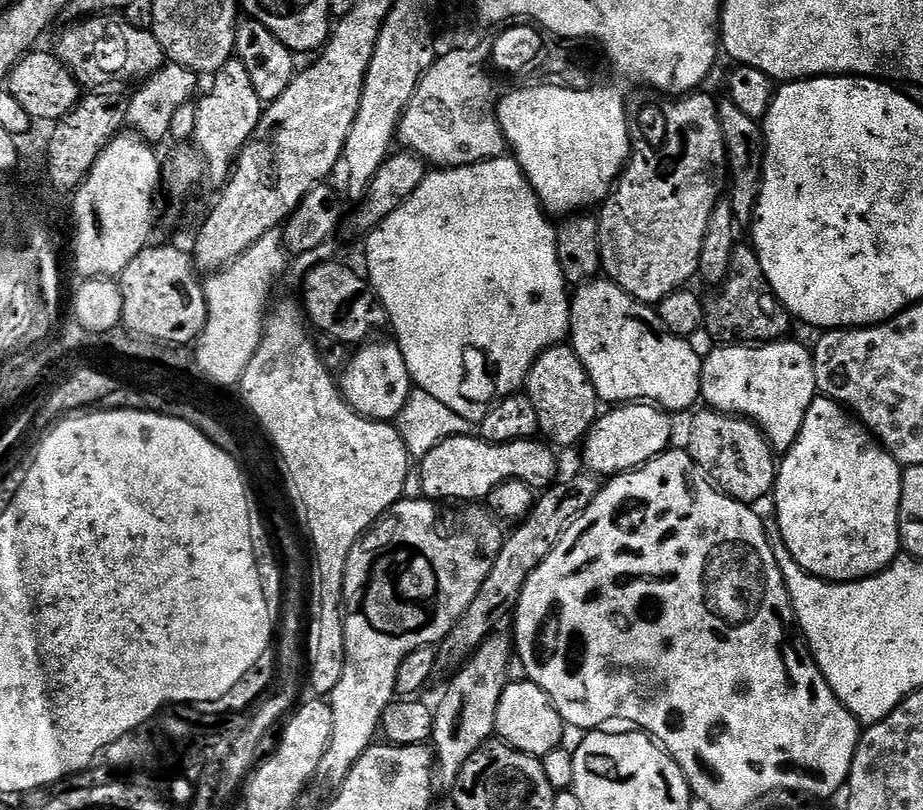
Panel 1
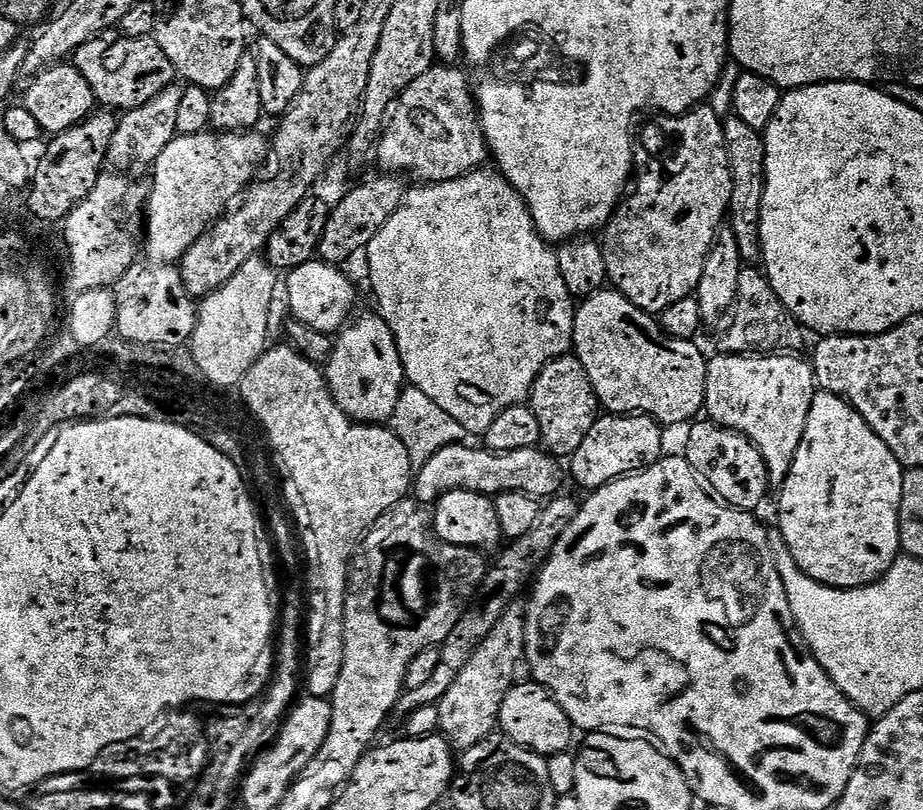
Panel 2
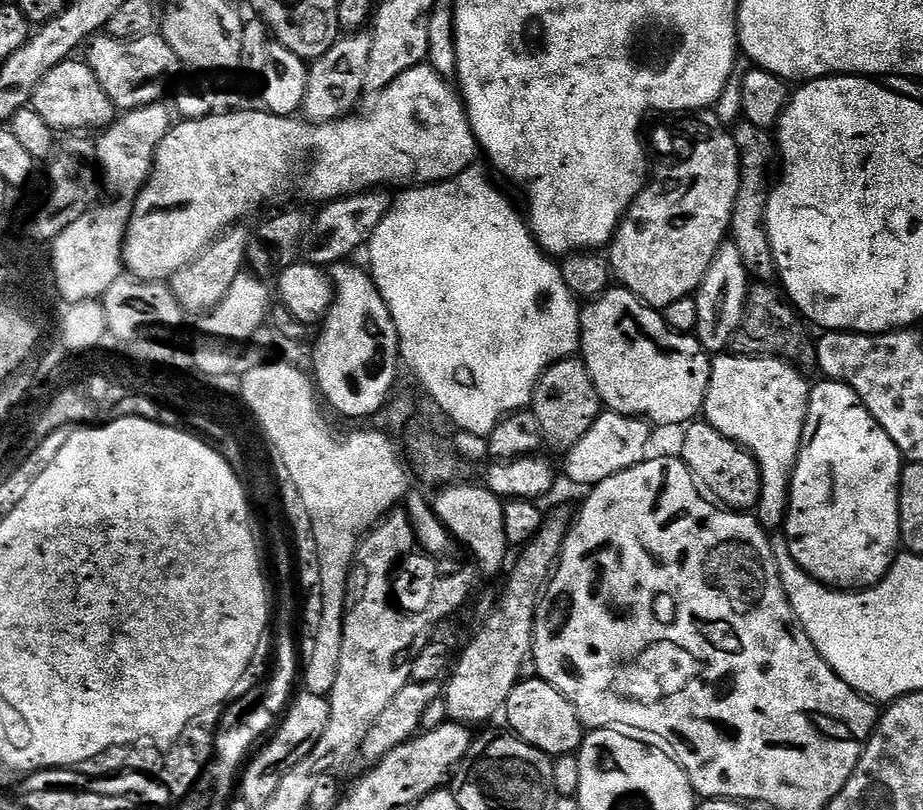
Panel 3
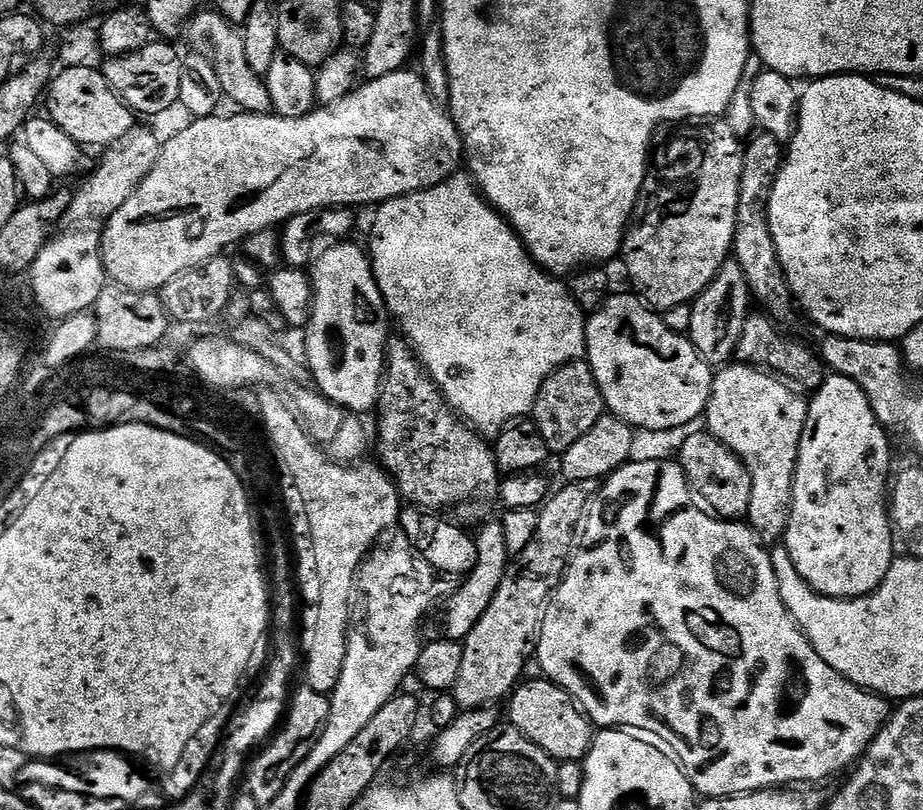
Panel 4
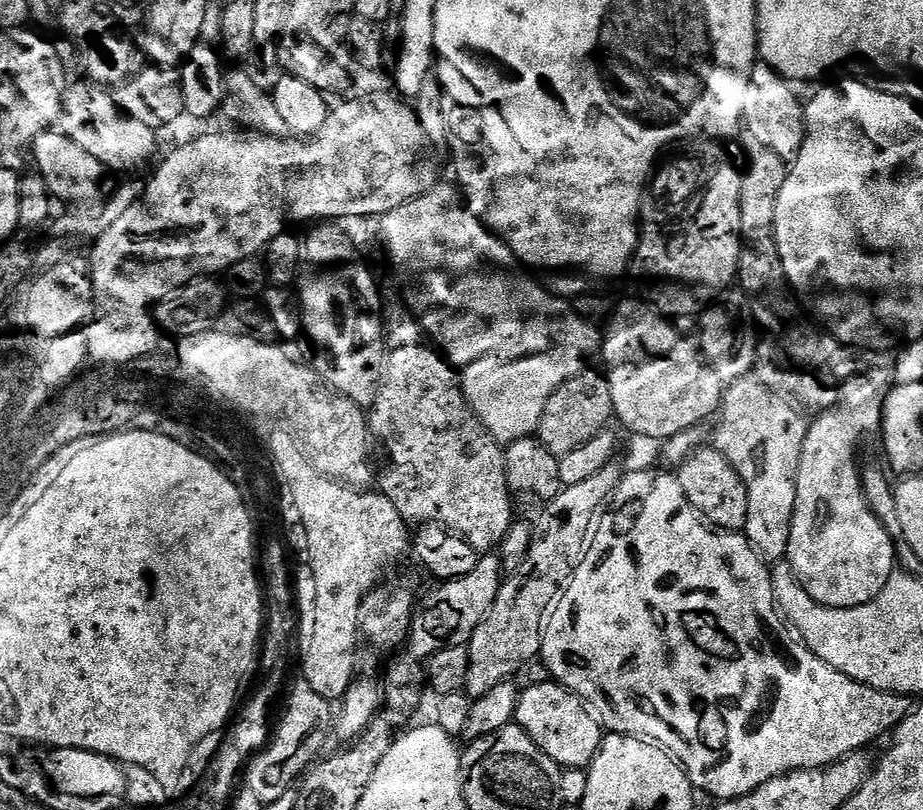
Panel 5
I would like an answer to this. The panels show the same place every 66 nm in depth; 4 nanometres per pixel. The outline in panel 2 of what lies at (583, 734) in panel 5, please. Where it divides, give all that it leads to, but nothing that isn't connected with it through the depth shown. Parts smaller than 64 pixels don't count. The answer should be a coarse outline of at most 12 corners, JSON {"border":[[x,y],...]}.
{"border":[[535,682],[506,694],[499,731],[542,757],[573,746],[572,719]]}

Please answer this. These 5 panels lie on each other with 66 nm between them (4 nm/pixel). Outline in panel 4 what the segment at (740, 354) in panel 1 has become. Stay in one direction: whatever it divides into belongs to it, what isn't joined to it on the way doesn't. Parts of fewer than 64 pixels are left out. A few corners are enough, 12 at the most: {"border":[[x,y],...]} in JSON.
{"border":[[743,362],[712,378],[706,431],[748,468],[747,523],[783,541],[808,400]]}

